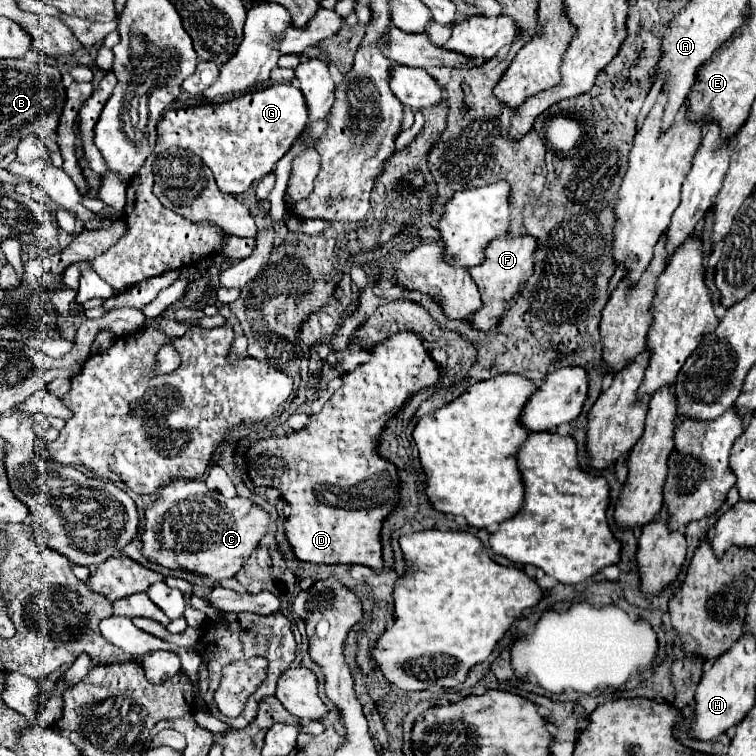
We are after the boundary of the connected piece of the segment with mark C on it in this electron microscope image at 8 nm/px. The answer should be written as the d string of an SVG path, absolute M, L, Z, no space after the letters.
M173 481L147 505L141 533L141 553L147 561L185 569L213 581L237 575L243 561L253 553L269 525L269 513L243 497L223 497L207 489L203 481Z

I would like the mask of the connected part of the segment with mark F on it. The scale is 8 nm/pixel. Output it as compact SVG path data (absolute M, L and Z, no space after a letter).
M533 237L495 239L495 241L491 241L491 245L487 245L487 261L483 261L483 265L475 265L475 267L467 269L471 273L471 279L479 287L481 301L483 301L481 309L475 311L469 319L469 325L473 329L489 331L497 325L495 319L499 319L503 315L505 305L519 293L519 289L523 287L523 281L527 281L527 277L533 271L533 251L535 251Z

